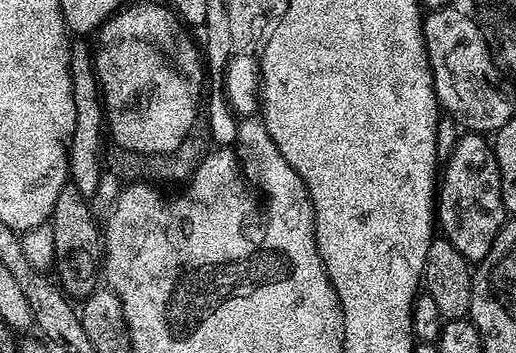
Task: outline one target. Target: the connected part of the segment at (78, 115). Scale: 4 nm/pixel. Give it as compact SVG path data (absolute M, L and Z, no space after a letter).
M75 40L70 46L70 71L72 96L75 107L75 129L69 139L68 169L69 180L81 195L89 199L94 196L102 174L100 167L100 151L106 116L103 112L103 98L100 94L99 79L96 76L94 55L85 40Z

